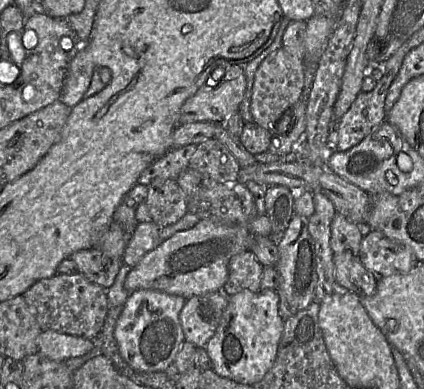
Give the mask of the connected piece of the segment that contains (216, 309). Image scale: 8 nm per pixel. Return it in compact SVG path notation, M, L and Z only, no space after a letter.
M223 291L187 298L179 315L185 340L197 348L206 348L227 304L228 296Z

